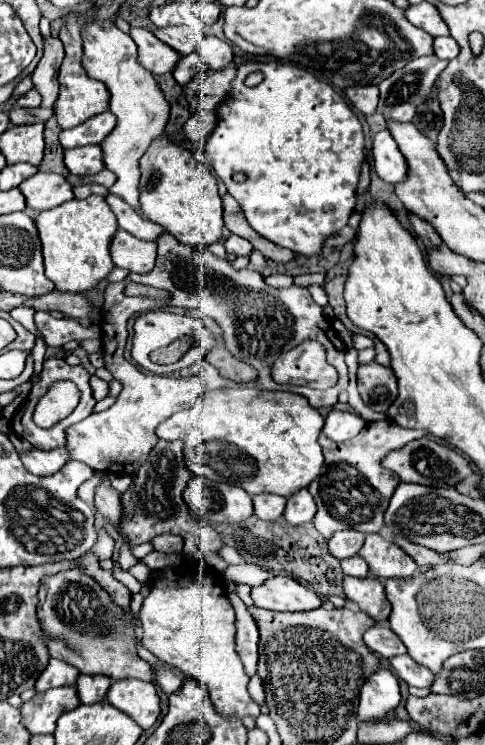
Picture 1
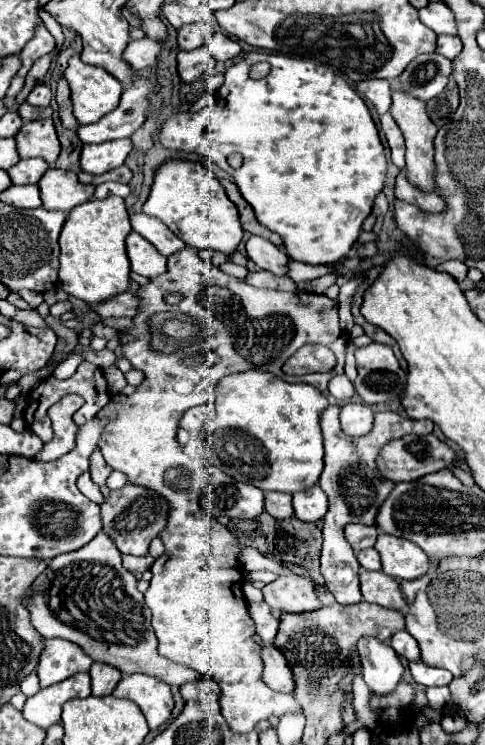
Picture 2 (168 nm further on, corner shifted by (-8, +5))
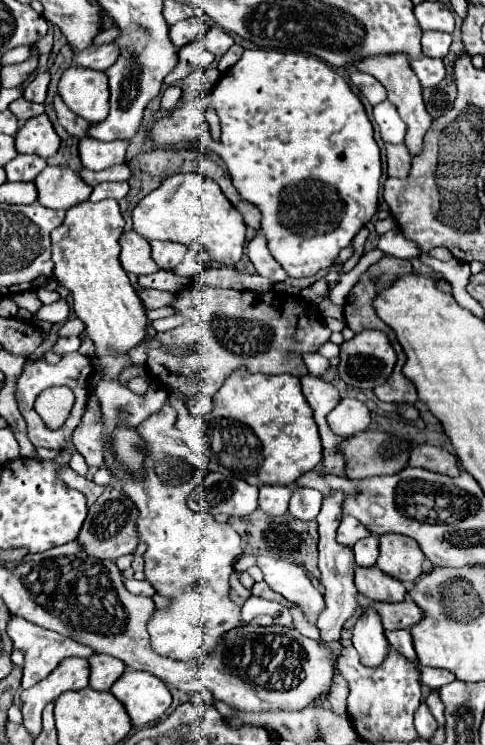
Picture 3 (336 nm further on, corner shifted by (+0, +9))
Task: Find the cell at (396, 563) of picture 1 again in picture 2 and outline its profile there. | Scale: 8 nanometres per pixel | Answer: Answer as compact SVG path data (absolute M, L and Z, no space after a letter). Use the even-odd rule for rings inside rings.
M382 533L374 547L382 557L382 571L390 577L412 581L428 571L428 555L408 539Z

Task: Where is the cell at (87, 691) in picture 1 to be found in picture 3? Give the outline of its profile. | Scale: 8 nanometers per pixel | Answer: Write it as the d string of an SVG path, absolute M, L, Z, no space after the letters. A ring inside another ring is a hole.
M92 655L90 663L90 687L98 691L108 691L112 683L124 673L126 665L110 655Z

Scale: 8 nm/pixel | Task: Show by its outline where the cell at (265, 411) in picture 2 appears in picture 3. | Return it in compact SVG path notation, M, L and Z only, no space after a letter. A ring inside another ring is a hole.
M236 369L214 395L214 409L204 417L210 439L210 471L228 471L256 487L292 487L298 477L322 461L322 445L312 409L294 375L262 375Z

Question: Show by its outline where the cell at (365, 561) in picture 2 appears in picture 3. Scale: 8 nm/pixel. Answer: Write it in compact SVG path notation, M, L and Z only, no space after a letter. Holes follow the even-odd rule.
M370 535L366 539L360 539L352 547L352 551L356 555L356 565L360 565L360 567L374 567L376 559L378 559L378 537Z

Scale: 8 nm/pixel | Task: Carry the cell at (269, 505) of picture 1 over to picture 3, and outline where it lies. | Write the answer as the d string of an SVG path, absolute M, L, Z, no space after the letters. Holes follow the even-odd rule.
M264 485L260 487L260 497L258 505L264 509L268 515L280 515L288 511L288 501L290 501L290 487L280 487L280 485Z

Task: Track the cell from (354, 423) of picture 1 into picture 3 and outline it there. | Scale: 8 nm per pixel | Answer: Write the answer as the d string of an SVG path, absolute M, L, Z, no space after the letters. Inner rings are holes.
M342 399L336 409L328 415L328 425L336 435L350 437L354 433L366 431L370 425L370 411L358 399Z

